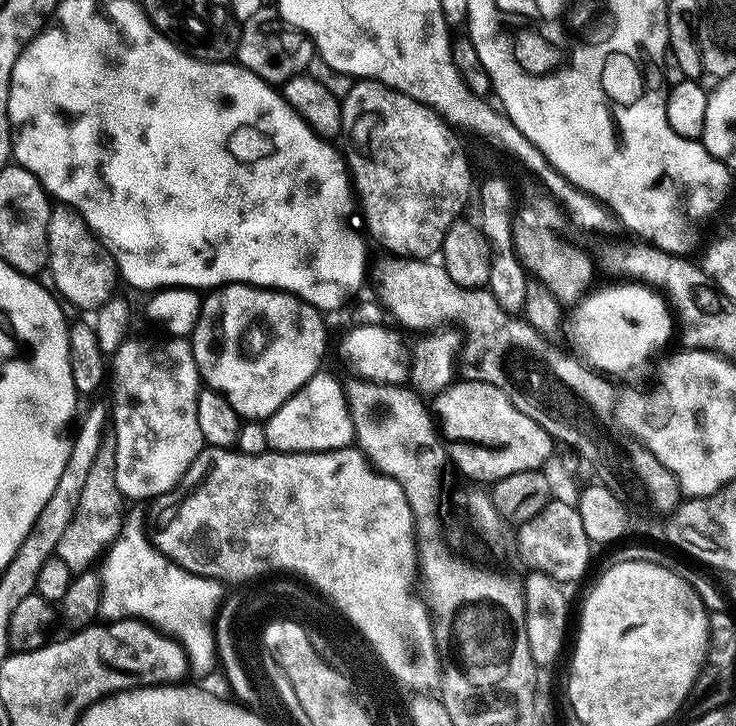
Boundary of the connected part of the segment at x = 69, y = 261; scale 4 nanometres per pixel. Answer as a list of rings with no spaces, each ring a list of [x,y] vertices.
[[[56,206],[52,209],[48,227],[47,275],[52,275],[51,287],[69,305],[76,308],[95,310],[113,299],[112,292],[118,285],[118,273],[114,258],[102,246],[102,242],[88,229],[88,224],[72,208]]]

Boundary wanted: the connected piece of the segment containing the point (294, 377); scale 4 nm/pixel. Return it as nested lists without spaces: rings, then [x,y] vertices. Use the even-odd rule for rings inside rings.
[[[223,284],[221,288],[213,288],[203,297],[200,313],[198,314],[198,322],[194,326],[190,337],[190,343],[194,350],[194,362],[200,371],[201,381],[207,387],[213,388],[216,392],[222,393],[226,398],[226,402],[230,402],[230,406],[234,406],[234,410],[245,421],[248,422],[264,422],[269,416],[273,416],[279,408],[301,388],[311,376],[321,371],[324,360],[324,351],[328,348],[328,328],[324,325],[325,317],[320,309],[310,306],[302,298],[298,298],[294,294],[285,292],[278,288],[255,288],[253,284]]]

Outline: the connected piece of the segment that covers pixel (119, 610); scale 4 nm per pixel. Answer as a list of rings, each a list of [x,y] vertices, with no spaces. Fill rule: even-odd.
[[[143,507],[133,508],[136,509],[127,513],[120,535],[108,548],[98,568],[101,582],[99,615],[108,622],[143,620],[160,629],[184,647],[191,675],[204,677],[218,668],[214,625],[226,588],[219,580],[196,576],[173,560],[167,560],[146,531],[145,509],[143,512],[140,509]]]

